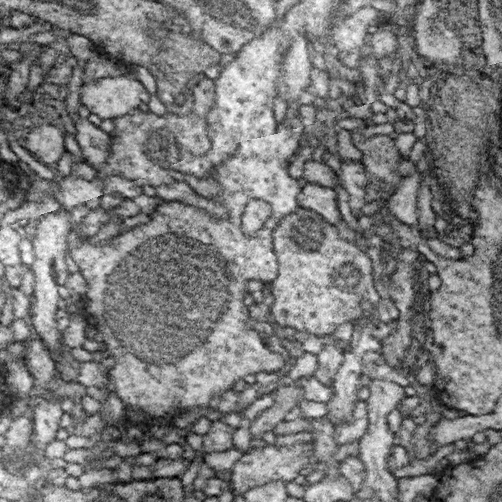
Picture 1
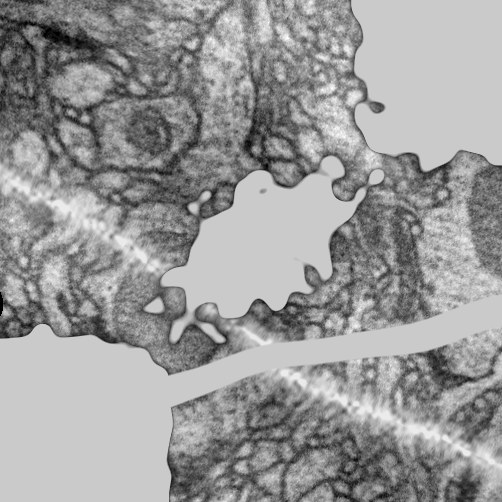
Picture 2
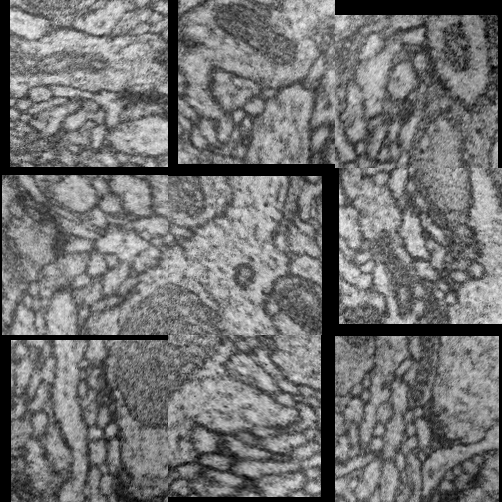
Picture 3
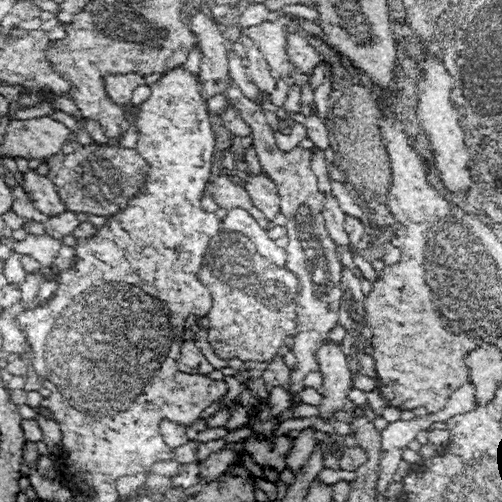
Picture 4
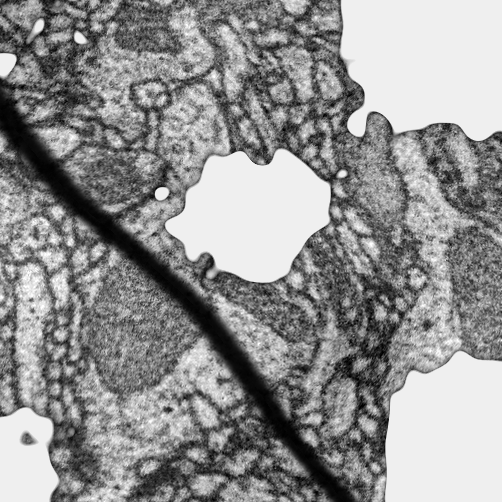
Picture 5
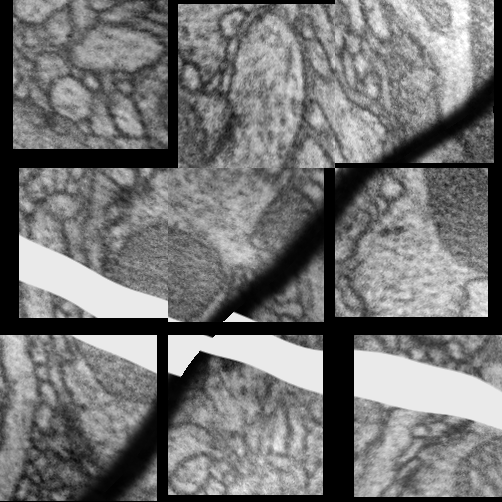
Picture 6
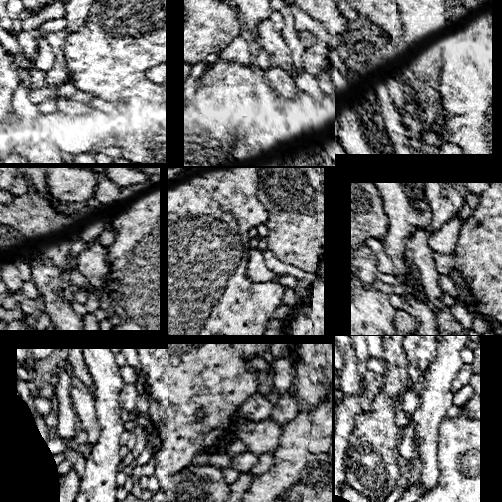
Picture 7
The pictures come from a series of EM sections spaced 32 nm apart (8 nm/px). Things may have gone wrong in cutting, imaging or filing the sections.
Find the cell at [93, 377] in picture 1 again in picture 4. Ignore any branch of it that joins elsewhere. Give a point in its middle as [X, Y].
[33, 432]

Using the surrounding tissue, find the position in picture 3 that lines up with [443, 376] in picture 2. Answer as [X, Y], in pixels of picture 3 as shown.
[438, 439]

